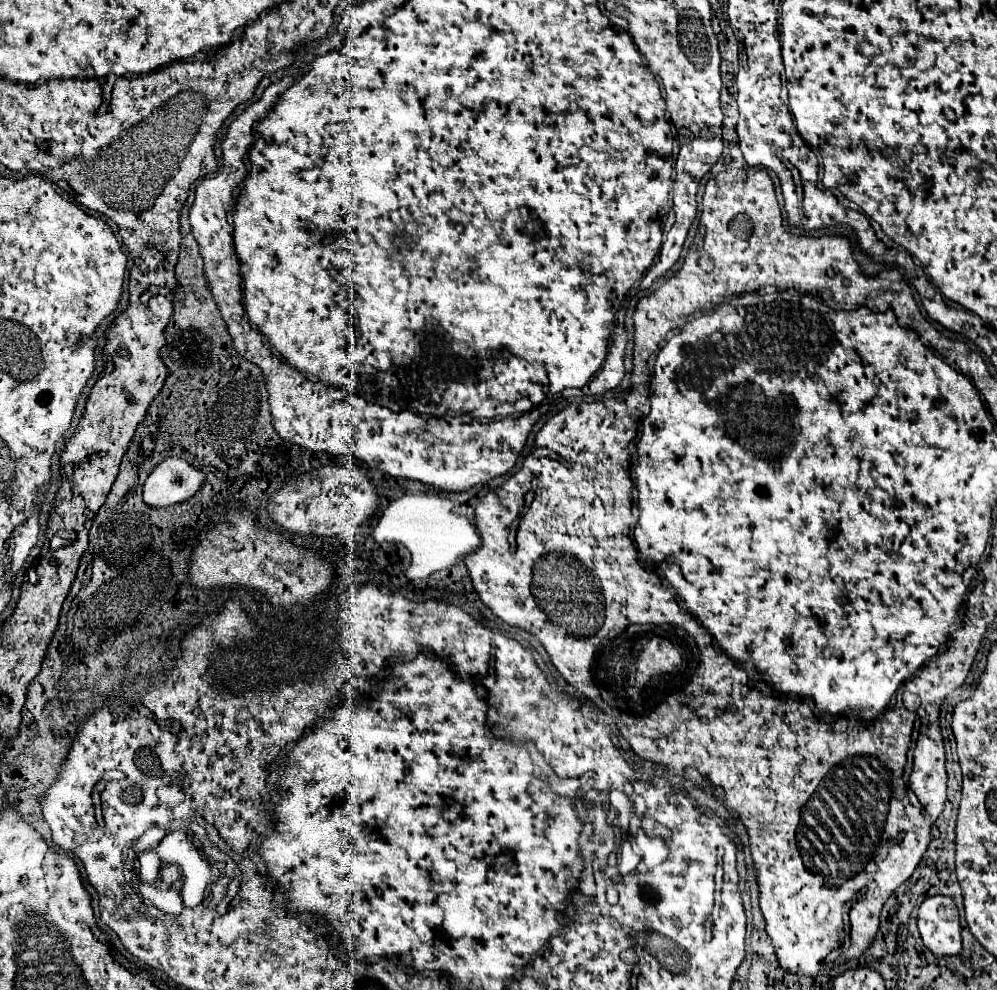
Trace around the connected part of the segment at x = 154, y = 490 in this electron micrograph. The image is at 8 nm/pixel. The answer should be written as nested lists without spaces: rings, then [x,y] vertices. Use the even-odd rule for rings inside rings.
[[[180,457],[164,459],[144,483],[144,501],[150,507],[170,507],[194,497],[206,475]]]

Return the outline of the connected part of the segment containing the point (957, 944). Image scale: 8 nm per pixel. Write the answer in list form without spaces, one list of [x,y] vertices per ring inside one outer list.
[[[934,895],[924,899],[916,923],[924,945],[936,957],[954,957],[962,951],[958,909],[950,897]]]

